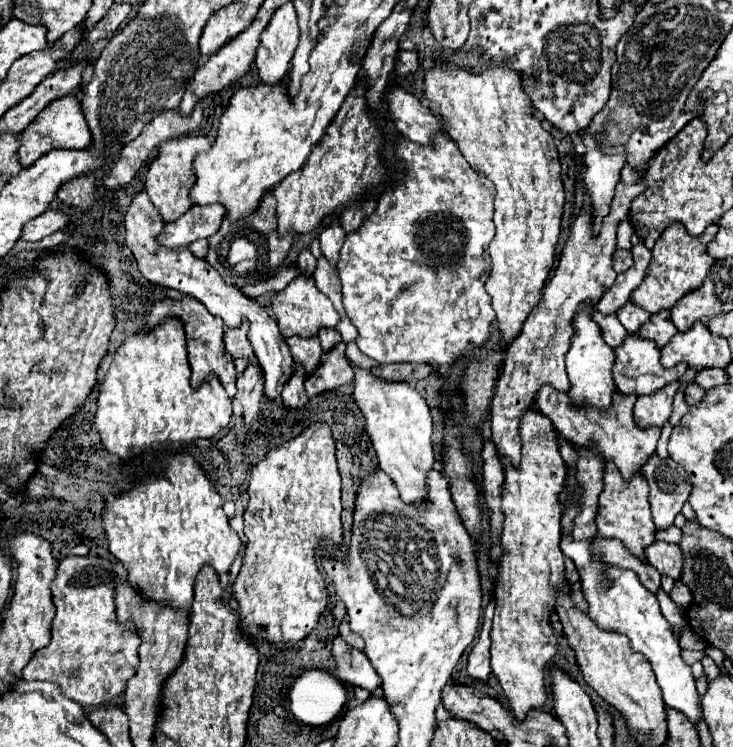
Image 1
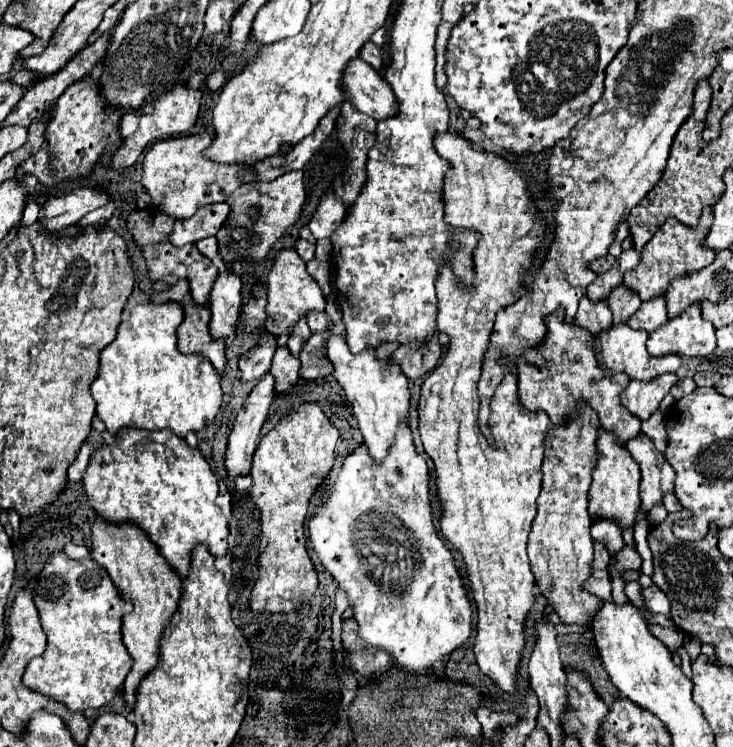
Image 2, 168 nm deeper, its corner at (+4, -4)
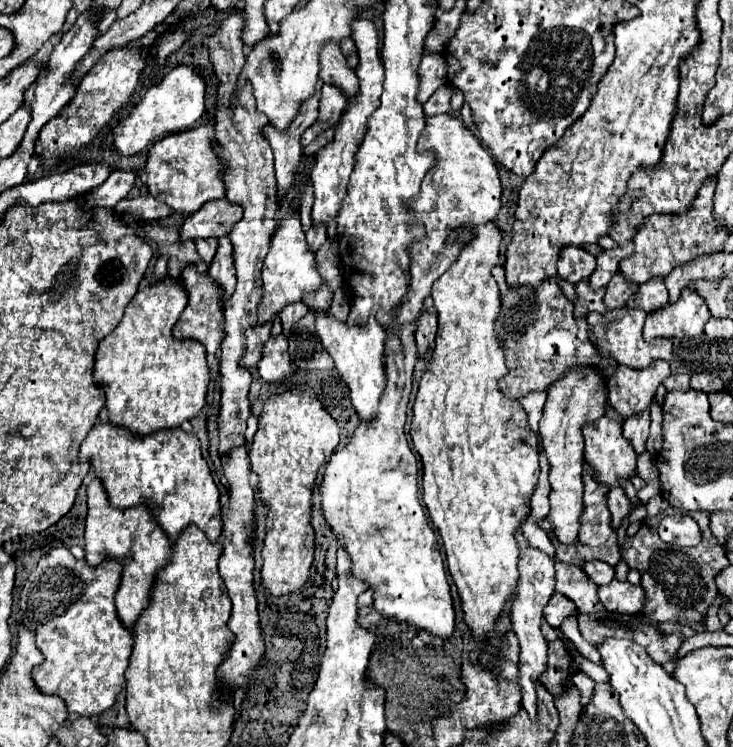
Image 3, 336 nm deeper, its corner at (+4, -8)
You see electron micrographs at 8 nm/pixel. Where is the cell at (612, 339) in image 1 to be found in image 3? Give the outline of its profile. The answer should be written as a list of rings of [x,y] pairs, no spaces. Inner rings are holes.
[[[580,280],[574,290],[578,296],[578,302],[574,302],[574,316],[586,316],[588,312],[606,312],[604,288],[592,290],[588,280]]]

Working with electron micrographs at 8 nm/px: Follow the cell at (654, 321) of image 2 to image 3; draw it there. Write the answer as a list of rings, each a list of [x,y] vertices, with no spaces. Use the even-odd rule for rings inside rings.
[[[662,278],[648,280],[638,286],[638,292],[628,300],[630,308],[642,308],[644,312],[652,312],[656,308],[662,308],[662,304],[668,302],[668,292]]]

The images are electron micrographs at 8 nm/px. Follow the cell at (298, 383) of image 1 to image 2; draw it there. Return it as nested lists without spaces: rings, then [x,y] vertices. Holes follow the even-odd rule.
[[[276,348],[274,360],[272,360],[272,368],[270,368],[272,376],[276,378],[276,392],[288,392],[292,386],[296,386],[298,382],[298,372],[300,372],[300,360],[294,358],[288,348]]]

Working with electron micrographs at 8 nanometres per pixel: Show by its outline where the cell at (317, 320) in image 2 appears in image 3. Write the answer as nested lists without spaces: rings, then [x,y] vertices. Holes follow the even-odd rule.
[[[322,284],[318,290],[306,292],[306,296],[302,296],[302,300],[308,304],[308,308],[312,312],[316,312],[316,310],[328,310],[330,300],[332,300],[332,292],[328,290],[326,284]]]

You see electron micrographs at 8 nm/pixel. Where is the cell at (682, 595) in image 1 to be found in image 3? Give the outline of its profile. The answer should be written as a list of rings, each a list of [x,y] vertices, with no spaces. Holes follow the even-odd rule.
[[[614,578],[610,584],[598,586],[598,598],[606,610],[624,614],[638,614],[644,604],[642,588],[632,586],[630,582],[620,582],[618,578]]]

